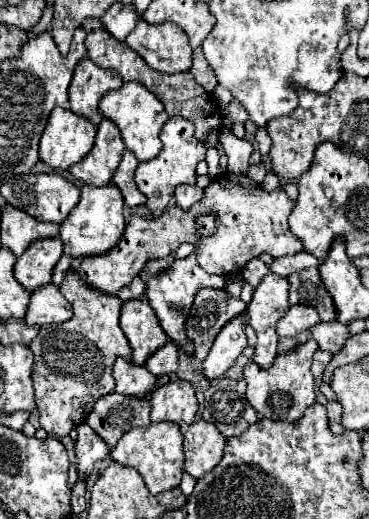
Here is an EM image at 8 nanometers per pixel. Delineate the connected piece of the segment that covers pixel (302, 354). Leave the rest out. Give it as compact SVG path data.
M314 340L282 352L276 356L272 368L262 370L254 360L250 360L244 366L244 380L248 384L246 388L246 400L252 404L252 408L262 416L270 420L286 420L286 422L298 422L308 406L316 402L316 392L314 392L314 378L310 372L312 358L318 350L318 344Z

